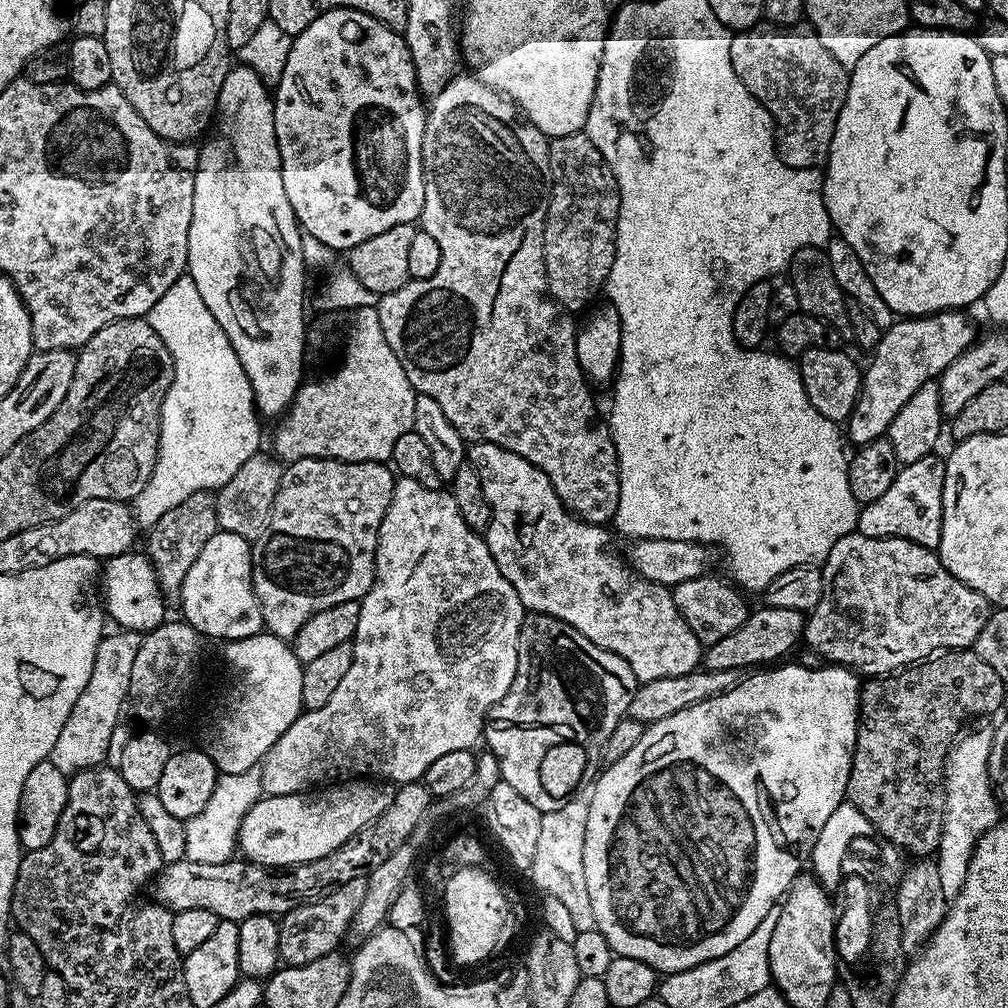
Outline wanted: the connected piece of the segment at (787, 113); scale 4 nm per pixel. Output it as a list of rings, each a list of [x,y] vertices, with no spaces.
[[[757,26],[737,32],[728,41],[730,46],[730,62],[734,66],[734,74],[766,106],[772,119],[772,127],[776,129],[776,153],[780,161],[791,168],[820,168],[827,161],[830,142],[834,138],[834,126],[838,122],[838,114],[842,110],[842,102],[846,102],[849,69],[844,68],[822,46],[822,38],[811,30],[785,30],[775,26]]]

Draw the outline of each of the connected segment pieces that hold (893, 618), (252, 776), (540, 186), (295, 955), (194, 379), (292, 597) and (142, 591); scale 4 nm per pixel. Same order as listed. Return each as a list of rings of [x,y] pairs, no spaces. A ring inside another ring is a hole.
[[[854,531],[838,538],[822,571],[824,593],[807,617],[803,643],[824,659],[821,661],[850,668],[864,678],[879,678],[915,666],[941,650],[971,649],[990,615],[988,600],[950,575],[933,549],[897,536],[862,536]]]
[[[259,767],[245,770],[240,774],[217,775],[214,794],[210,794],[210,802],[206,802],[206,806],[202,806],[202,810],[185,823],[185,857],[194,862],[210,864],[221,864],[233,859],[238,848],[242,818],[246,818],[249,810],[262,799],[263,790]]]
[[[474,74],[467,75],[453,76],[452,81],[439,94],[431,97],[430,107],[427,109],[428,121],[422,138],[424,205],[420,211],[418,224],[422,231],[430,234],[430,238],[434,238],[434,242],[438,242],[442,250],[442,266],[438,266],[434,278],[409,279],[408,283],[398,290],[379,297],[375,310],[382,322],[382,334],[386,334],[386,342],[390,342],[390,350],[394,350],[398,362],[402,362],[402,370],[406,370],[406,378],[410,378],[412,387],[419,395],[434,398],[434,402],[442,406],[442,414],[446,414],[450,426],[458,430],[458,434],[464,441],[497,444],[526,458],[526,462],[530,462],[535,468],[542,470],[542,474],[546,474],[550,486],[558,494],[567,512],[571,512],[576,519],[584,520],[588,524],[604,526],[615,517],[618,506],[620,471],[616,465],[616,447],[612,442],[612,431],[602,416],[596,413],[596,404],[592,401],[591,390],[593,389],[578,362],[577,321],[571,315],[562,314],[555,300],[550,297],[546,266],[543,262],[543,228],[552,192],[548,153],[550,140],[542,134],[542,130],[538,130],[538,126],[534,126],[524,118],[519,104],[508,100],[490,86],[486,86]]]
[[[363,876],[350,878],[350,882],[338,886],[321,900],[312,900],[279,917],[281,957],[289,965],[305,964],[337,951],[341,947],[340,943],[345,943],[348,927],[358,914],[358,906],[362,906],[362,900],[366,898],[367,886],[368,881]]]
[[[179,276],[154,302],[154,306],[146,317],[148,324],[166,342],[166,350],[170,350],[172,359],[172,381],[170,390],[160,407],[160,441],[156,447],[154,470],[146,482],[146,486],[131,501],[132,515],[141,529],[147,530],[166,514],[166,510],[174,510],[178,502],[186,502],[190,494],[219,490],[239,468],[250,462],[250,458],[261,451],[260,423],[261,417],[252,400],[252,387],[242,370],[242,362],[238,362],[238,354],[234,354],[234,346],[230,346],[230,338],[218,326],[214,314],[206,310],[206,302],[202,302],[202,294],[198,294],[198,286],[194,286],[191,276]]]
[[[379,460],[291,461],[274,498],[272,513],[264,532],[252,544],[252,585],[262,610],[264,628],[277,639],[291,641],[316,612],[338,602],[360,600],[376,581],[376,542],[386,506],[390,506],[394,472]]]
[[[129,550],[111,556],[102,564],[102,604],[107,615],[121,629],[145,633],[154,630],[166,619],[166,601],[154,568],[143,551]],[[104,584],[104,592],[103,592]]]

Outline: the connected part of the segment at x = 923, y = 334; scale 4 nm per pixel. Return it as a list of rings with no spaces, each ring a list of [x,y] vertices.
[[[963,311],[938,312],[930,316],[905,317],[885,329],[873,358],[861,377],[860,396],[846,421],[846,436],[859,446],[881,439],[894,415],[918,389],[939,377],[946,366],[958,358],[976,338],[974,328]]]

